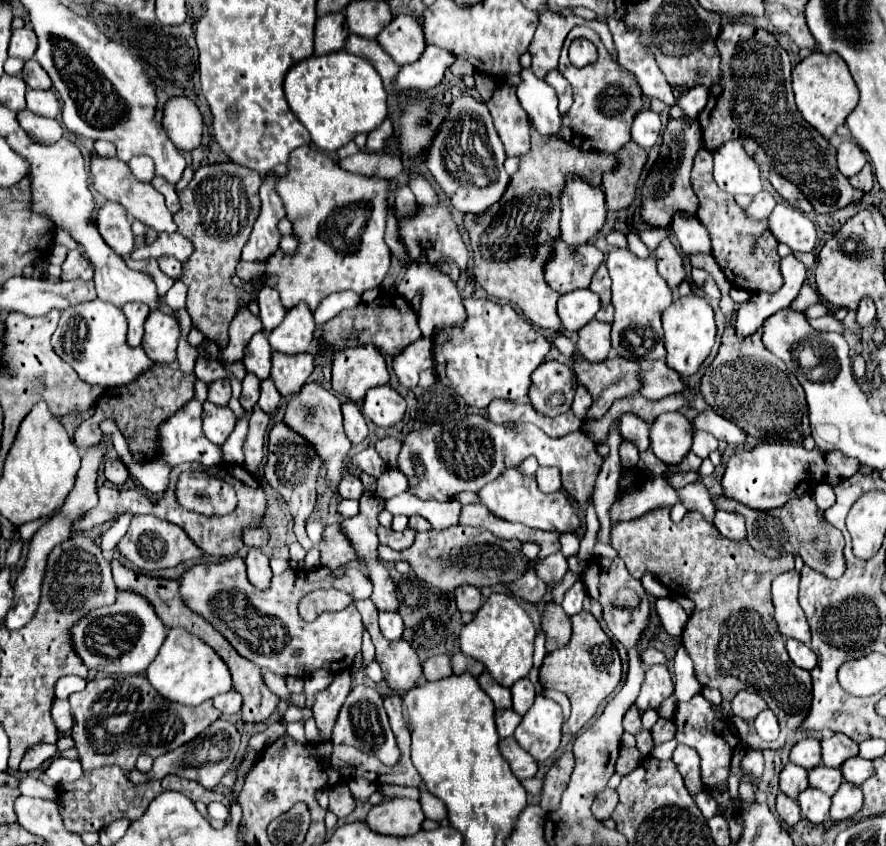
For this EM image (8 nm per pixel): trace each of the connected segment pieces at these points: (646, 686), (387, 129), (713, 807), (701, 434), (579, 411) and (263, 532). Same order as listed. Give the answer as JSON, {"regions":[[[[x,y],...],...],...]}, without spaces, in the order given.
{"regions":[[[[652,665],[646,671],[642,691],[640,691],[638,699],[636,699],[636,707],[640,711],[658,709],[660,703],[672,695],[672,691],[674,691],[674,685],[672,685],[668,669],[664,665]]],[[[386,117],[386,121],[384,121],[378,129],[374,129],[374,131],[368,135],[366,151],[370,151],[370,153],[378,153],[378,151],[382,151],[382,147],[384,147],[384,139],[386,139],[390,133],[392,133],[392,121],[390,121],[390,117]]],[[[704,791],[704,793],[698,793],[698,795],[694,797],[694,801],[696,801],[696,805],[702,809],[702,815],[704,815],[706,819],[718,815],[718,803],[712,799],[710,793],[706,793],[706,791]]],[[[694,431],[694,445],[692,445],[692,451],[698,455],[698,457],[702,457],[702,459],[706,459],[712,451],[716,451],[718,449],[718,441],[716,441],[716,437],[712,437],[710,433],[706,433],[706,431]]],[[[578,385],[578,389],[576,389],[574,400],[571,405],[571,409],[574,414],[579,419],[583,420],[592,403],[592,397],[587,389],[582,387],[582,385]]],[[[262,523],[252,525],[252,529],[244,529],[244,545],[248,545],[248,547],[262,549],[262,547],[266,547],[268,539],[270,539],[270,533]]]]}

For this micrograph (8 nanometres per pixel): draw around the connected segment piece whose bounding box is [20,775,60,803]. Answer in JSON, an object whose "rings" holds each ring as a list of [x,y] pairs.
{"rings":[[[26,775],[20,779],[20,791],[28,797],[38,797],[38,799],[48,799],[48,801],[60,803],[60,793],[54,787],[44,785],[40,779],[36,779],[32,775]]]}

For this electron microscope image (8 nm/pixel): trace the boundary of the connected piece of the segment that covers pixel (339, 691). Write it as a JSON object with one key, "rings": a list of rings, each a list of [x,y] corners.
{"rings":[[[340,671],[334,675],[332,685],[316,695],[316,703],[314,703],[312,711],[314,711],[314,719],[316,719],[316,725],[318,725],[320,735],[322,735],[320,741],[330,741],[332,727],[336,723],[340,707],[344,705],[344,699],[348,697],[350,689],[352,689],[350,673]]]}

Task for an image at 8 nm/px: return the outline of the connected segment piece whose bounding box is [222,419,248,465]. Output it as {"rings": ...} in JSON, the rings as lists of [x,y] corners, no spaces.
{"rings":[[[242,419],[236,423],[234,433],[228,437],[228,441],[222,447],[222,459],[228,463],[242,463],[244,455],[242,455],[242,443],[246,437],[246,429],[248,429],[248,419]]]}

